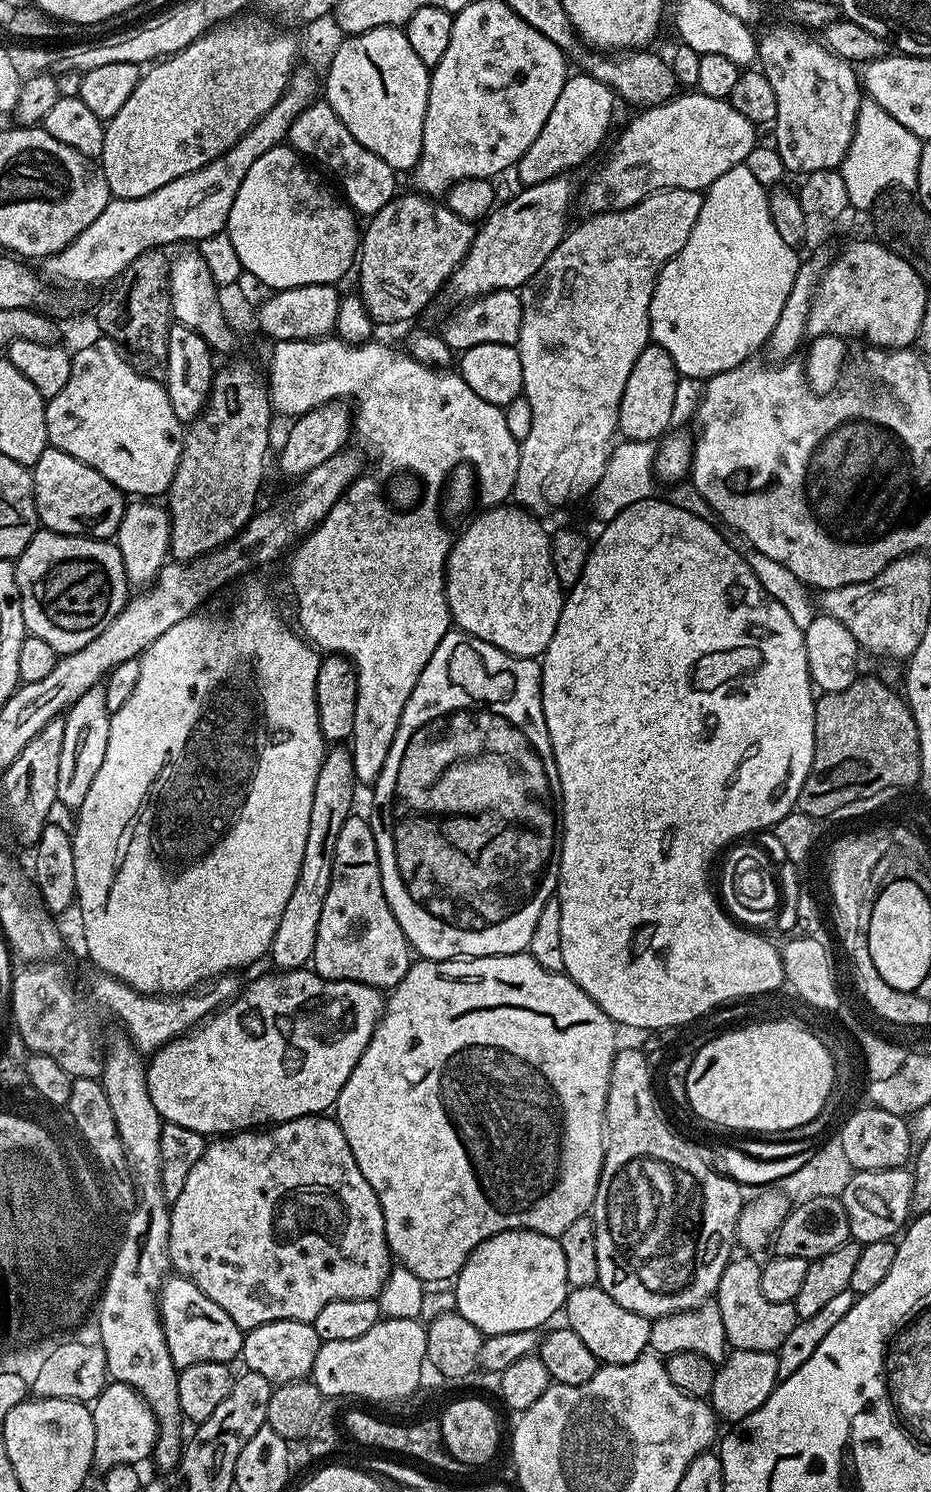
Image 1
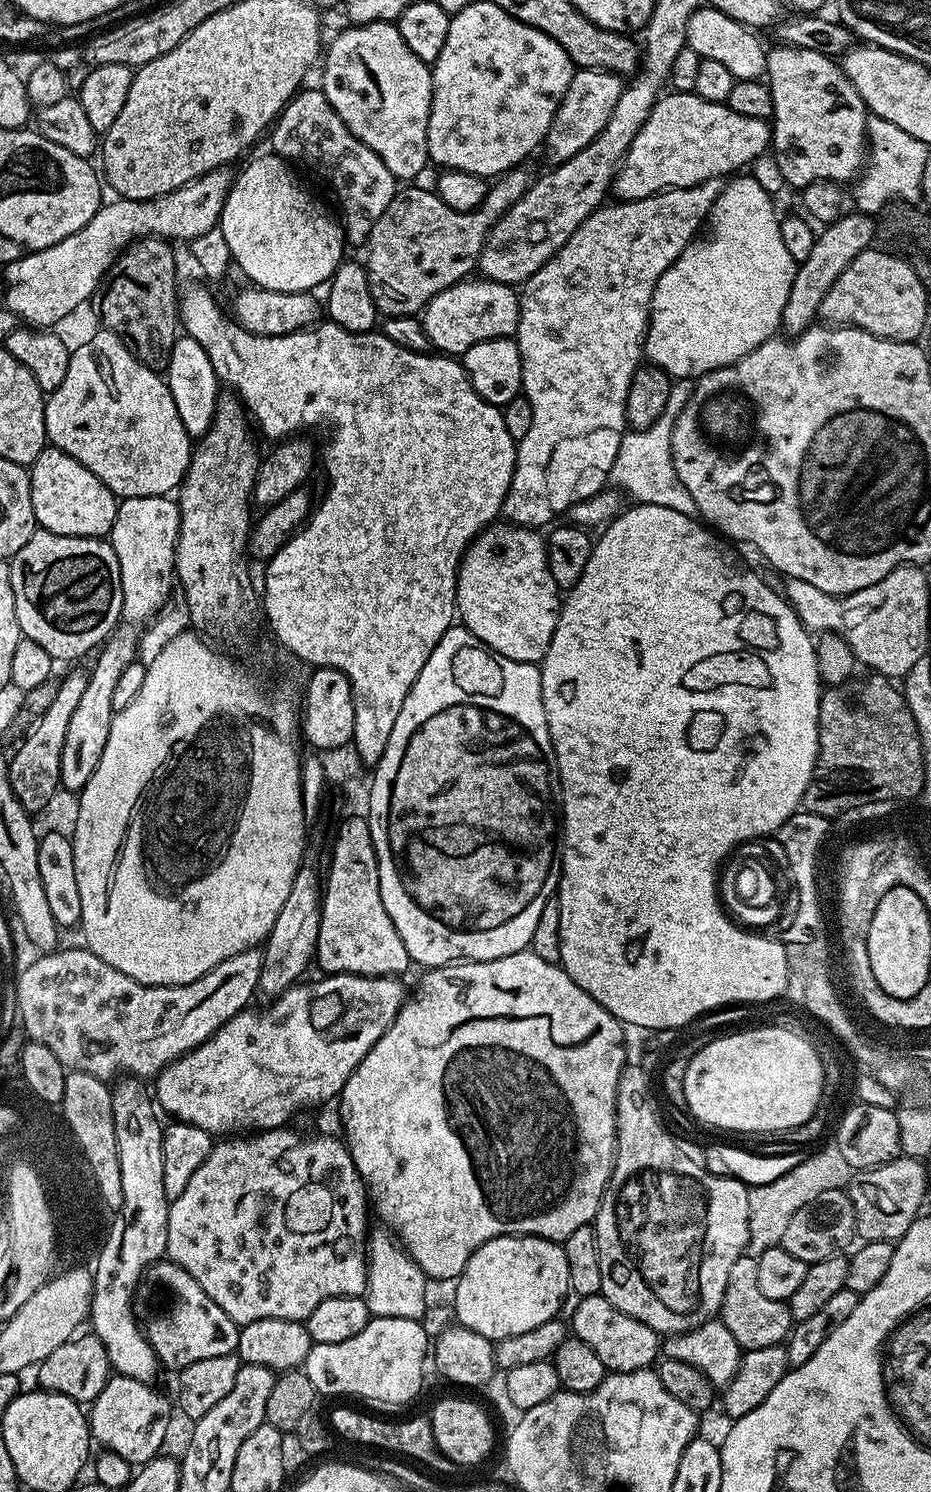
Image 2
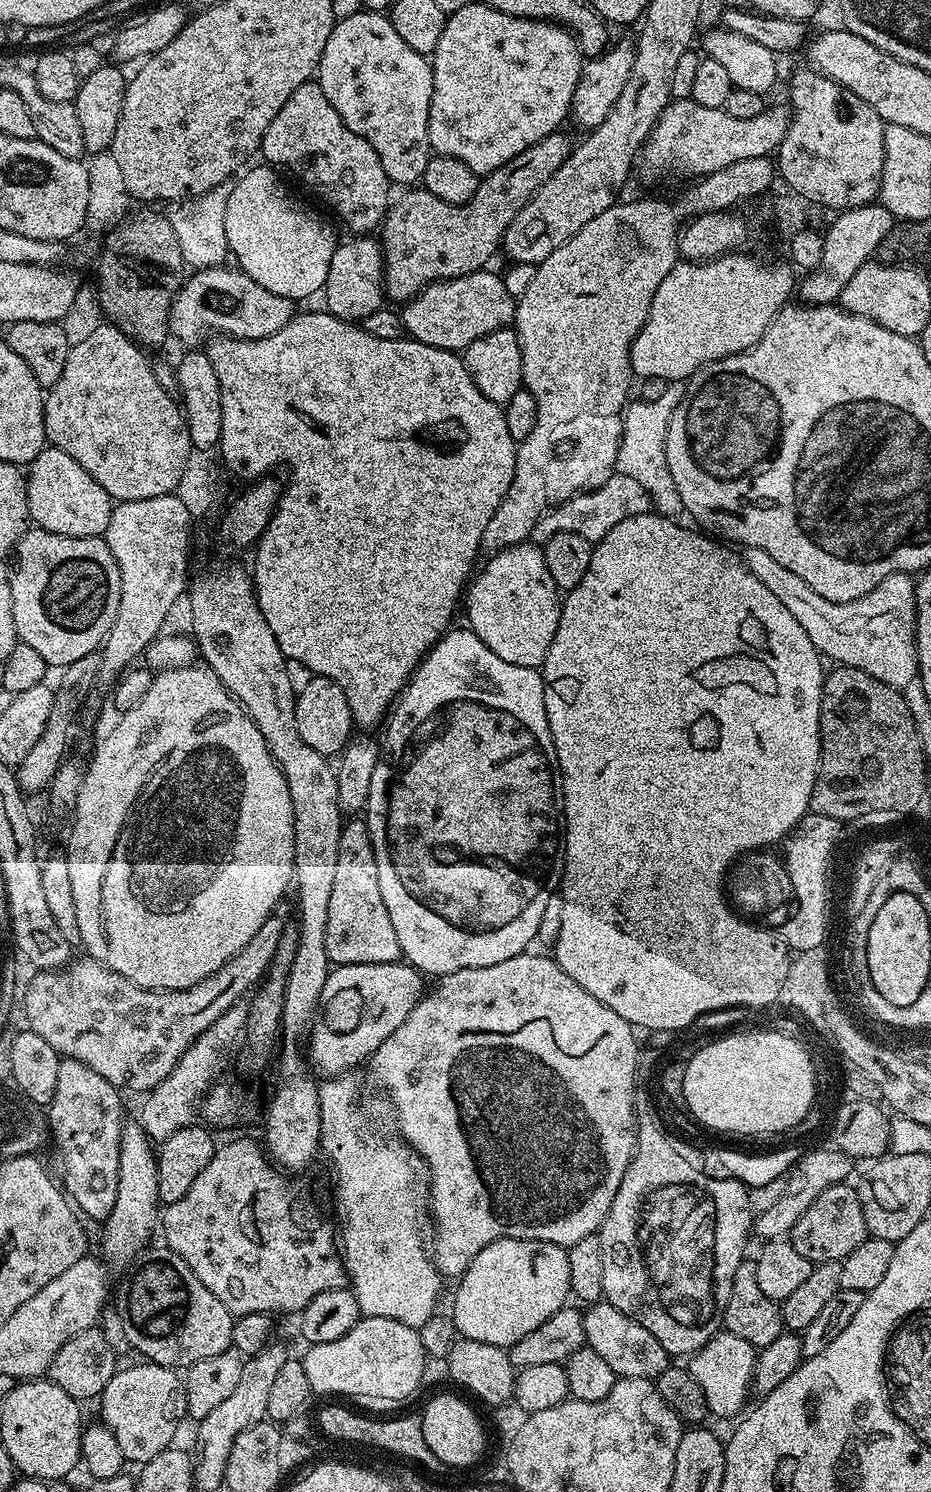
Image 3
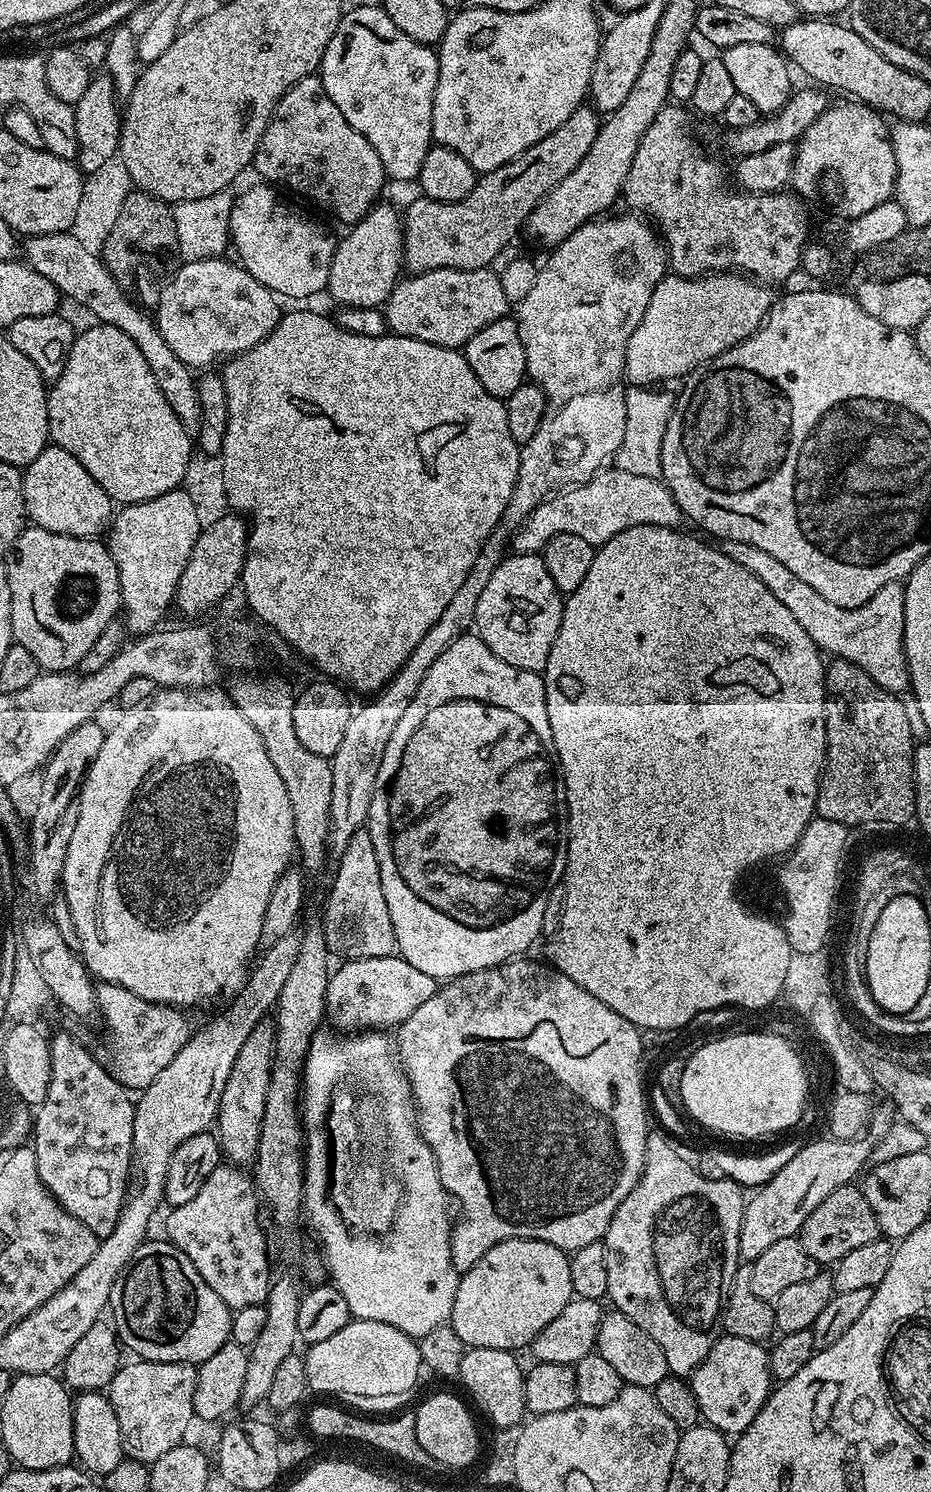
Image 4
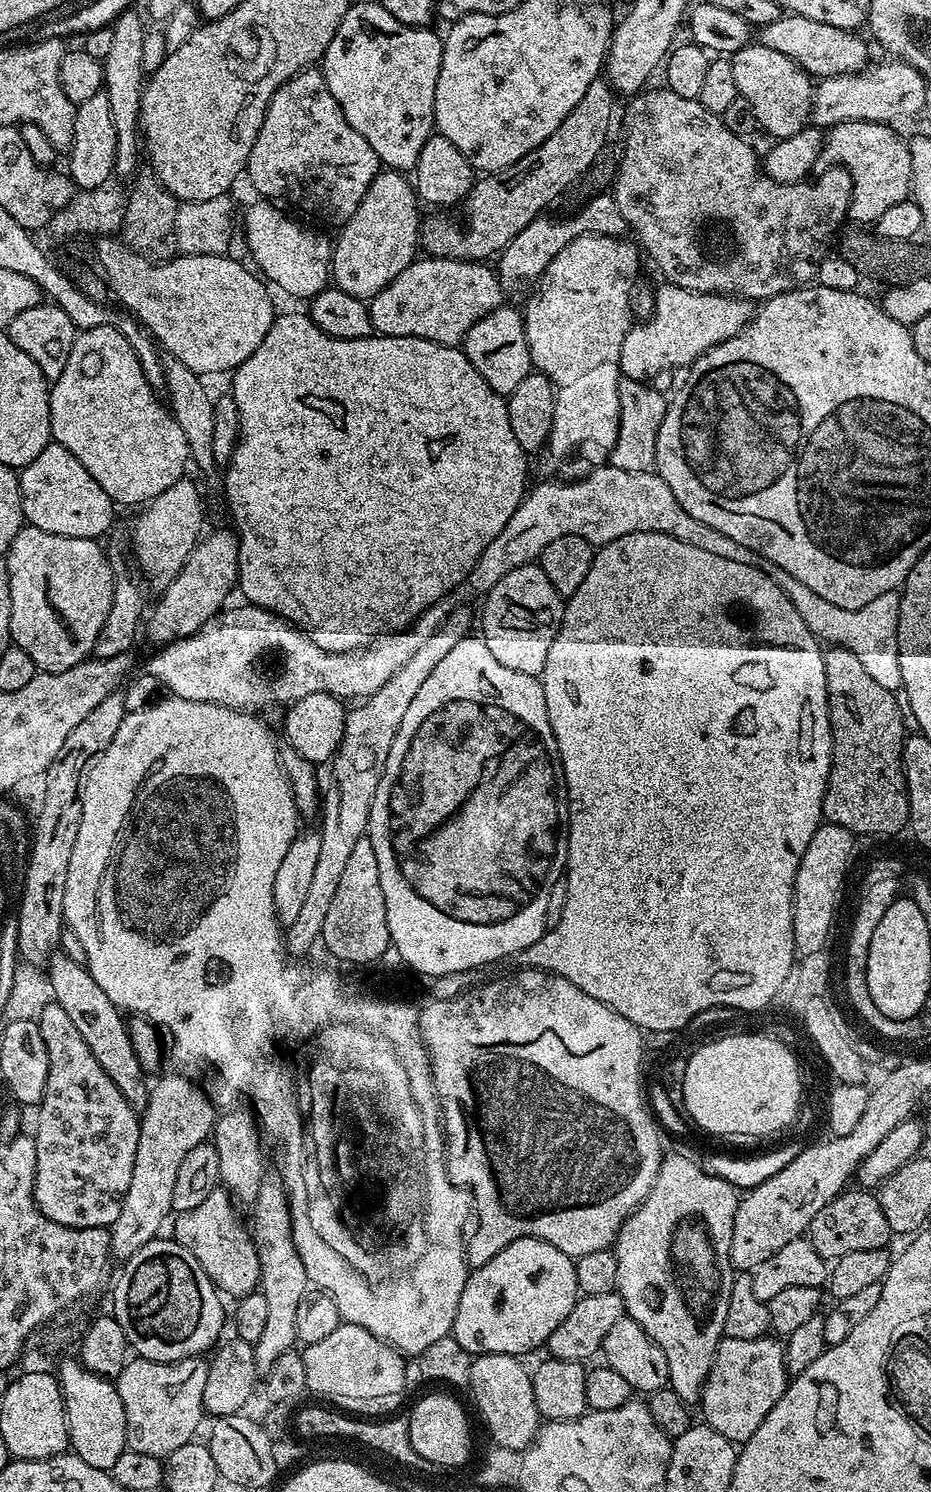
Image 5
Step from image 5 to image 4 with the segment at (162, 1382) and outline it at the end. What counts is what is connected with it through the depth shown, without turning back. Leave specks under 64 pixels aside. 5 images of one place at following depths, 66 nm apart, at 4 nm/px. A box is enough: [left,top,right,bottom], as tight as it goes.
[106,1358,196,1465]

